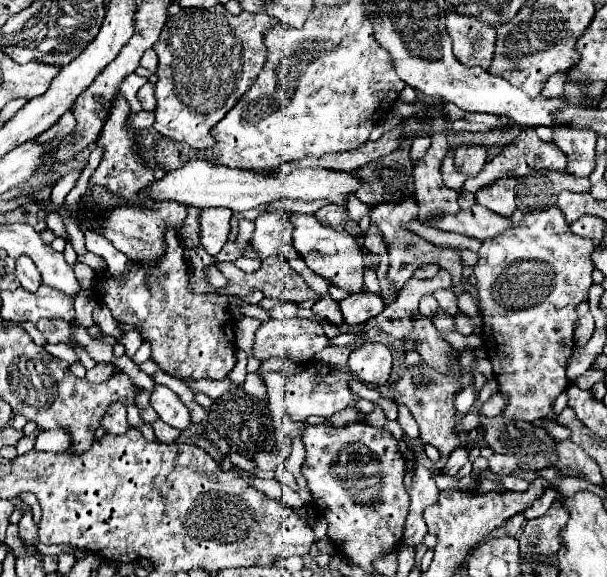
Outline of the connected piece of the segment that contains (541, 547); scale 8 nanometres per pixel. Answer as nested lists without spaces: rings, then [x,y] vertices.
[[[552,503],[546,515],[526,521],[520,535],[520,559],[532,559],[534,555],[554,555],[560,549],[558,533],[566,525],[568,513],[562,503]]]

